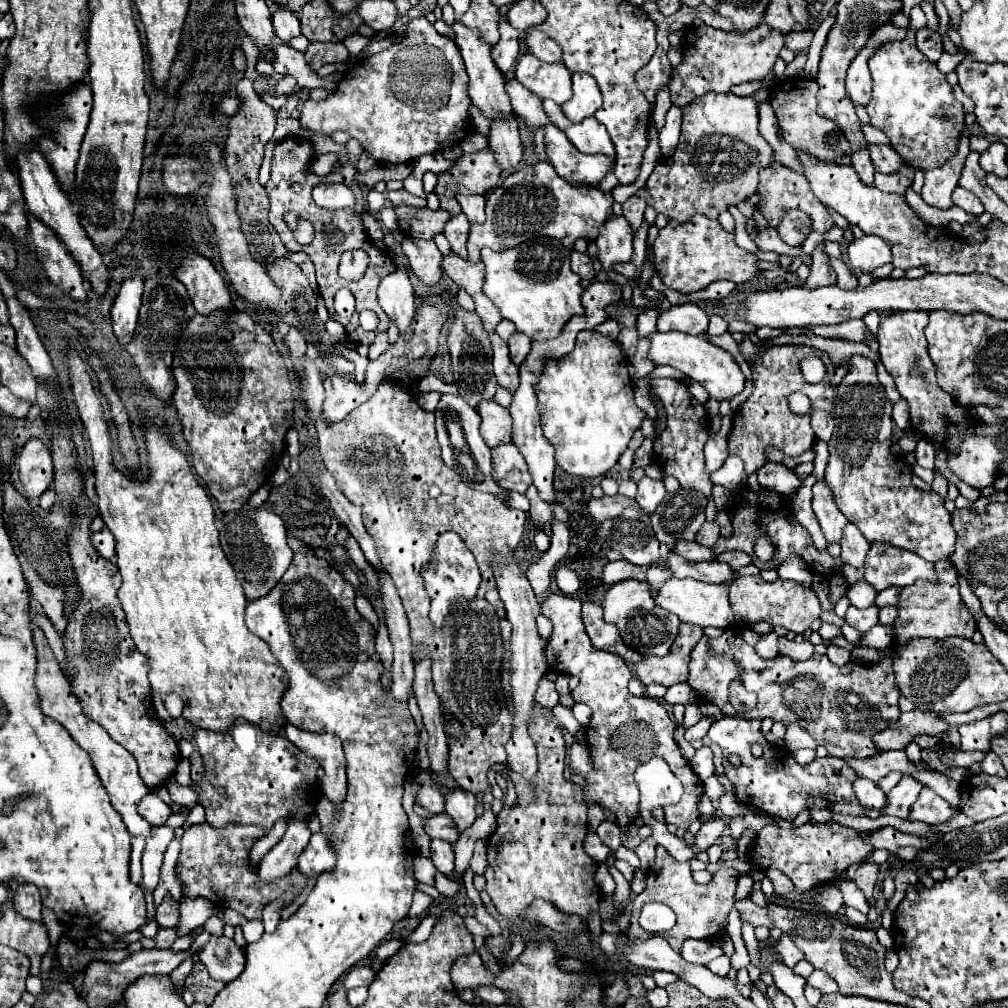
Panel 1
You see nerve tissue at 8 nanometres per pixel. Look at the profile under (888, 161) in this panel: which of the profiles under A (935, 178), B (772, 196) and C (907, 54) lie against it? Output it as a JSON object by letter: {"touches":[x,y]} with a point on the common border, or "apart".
{"A":"apart","B":"apart","C":{"touches":[898,153]}}

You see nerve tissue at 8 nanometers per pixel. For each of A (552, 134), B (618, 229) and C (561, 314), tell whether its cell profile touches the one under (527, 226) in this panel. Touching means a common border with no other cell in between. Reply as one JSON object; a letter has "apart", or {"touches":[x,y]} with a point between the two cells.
{"A":{"touches":[567,180]},"B":{"touches":[600,225]},"C":{"touches":[522,243]}}

